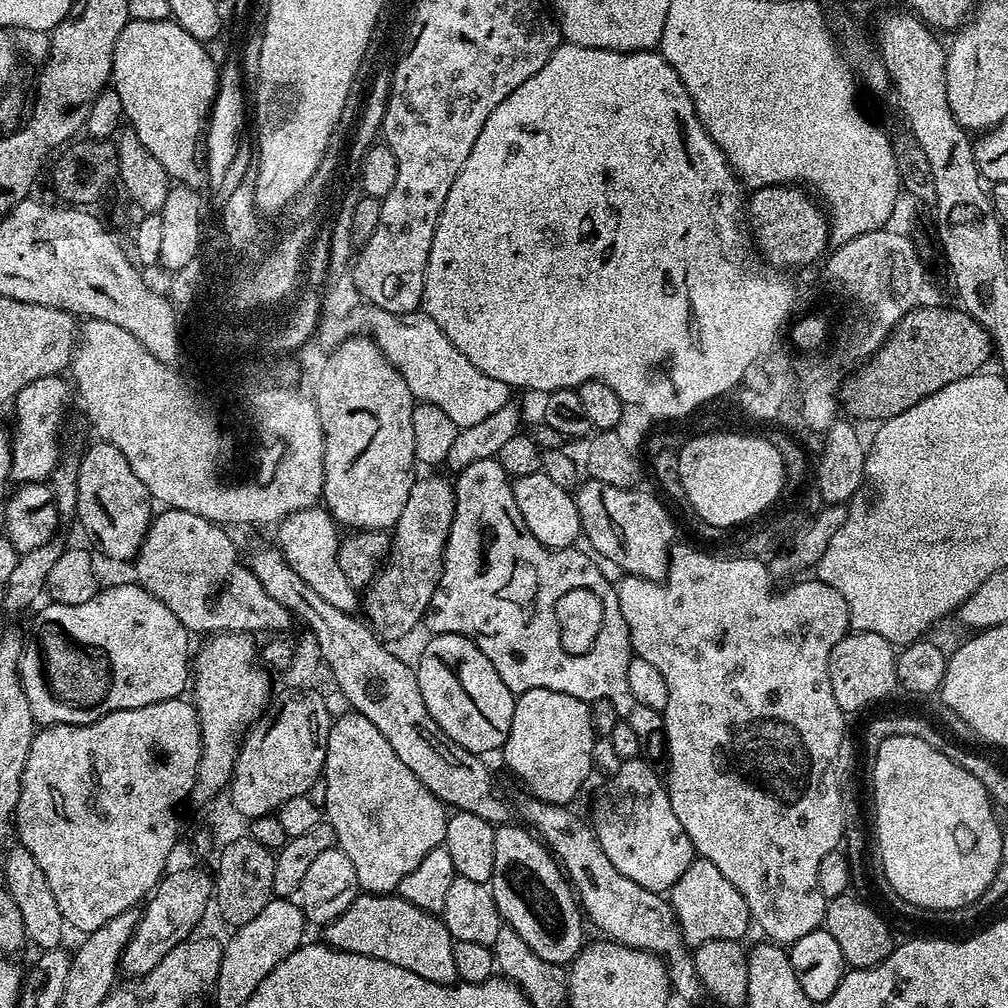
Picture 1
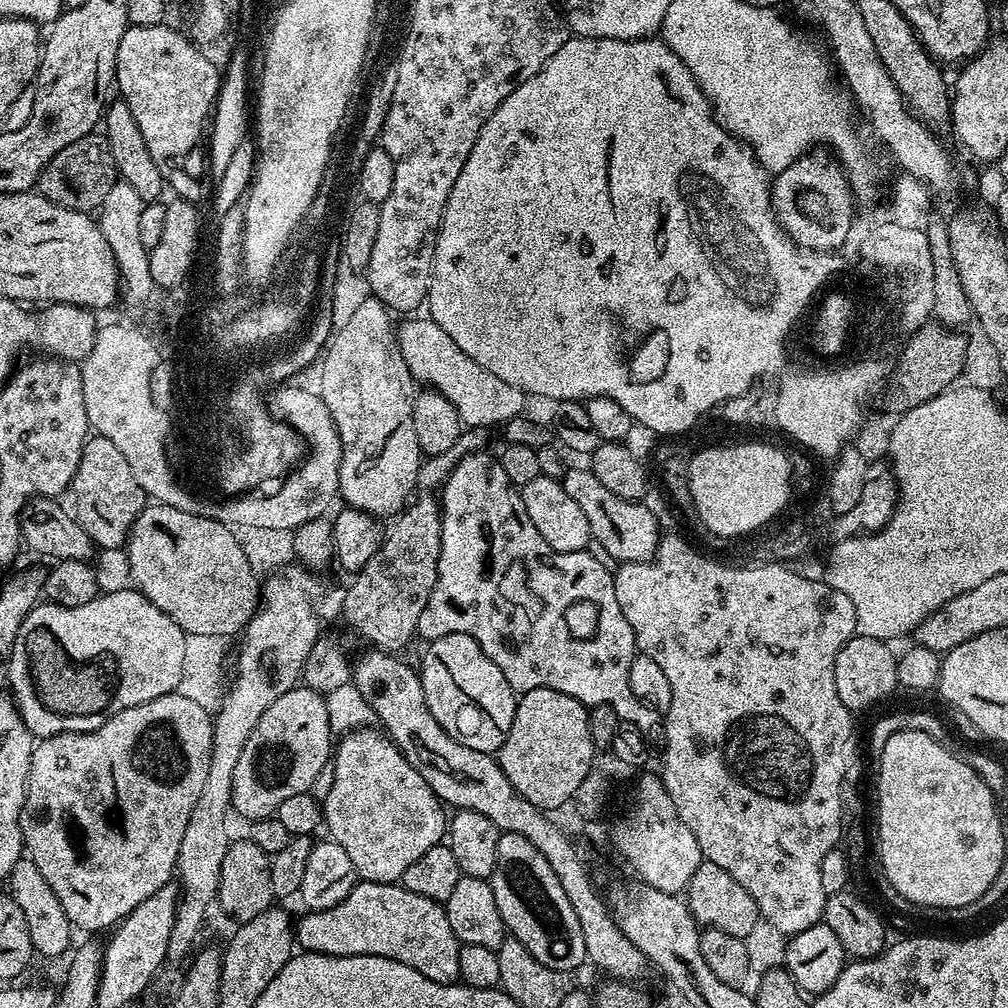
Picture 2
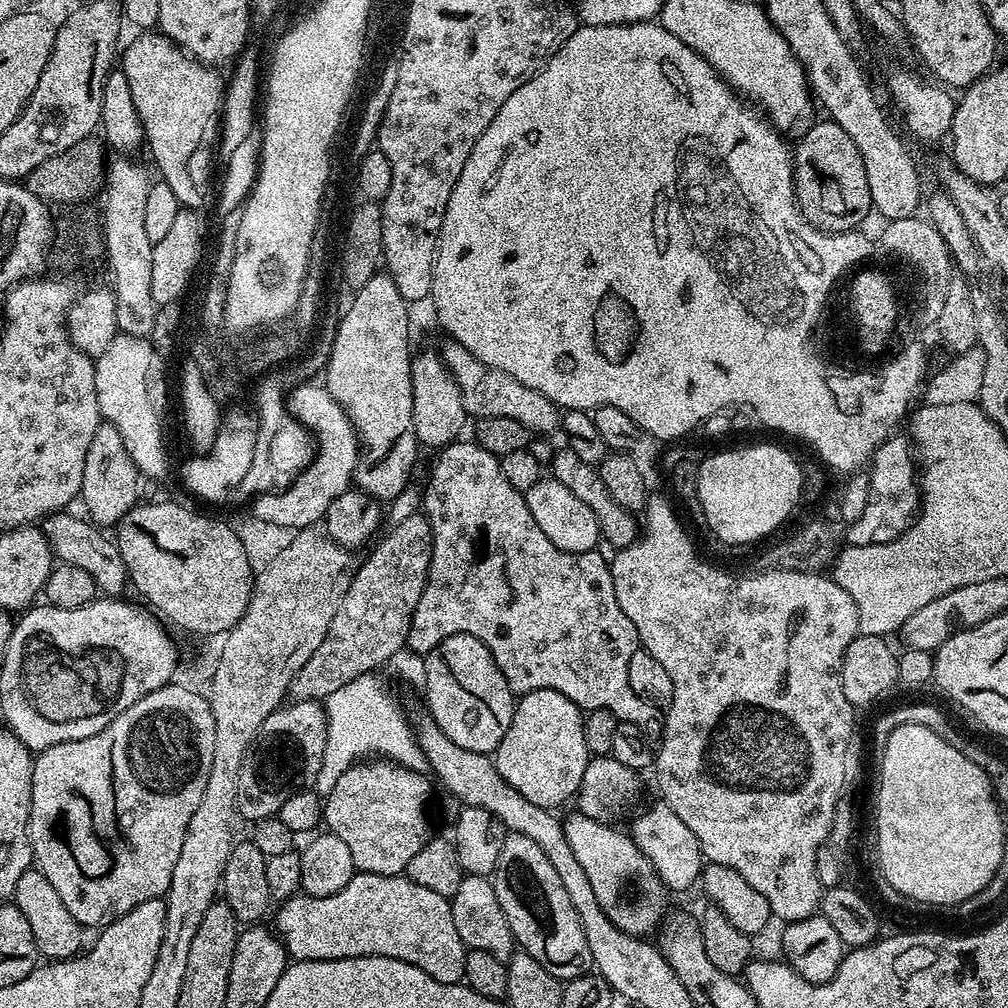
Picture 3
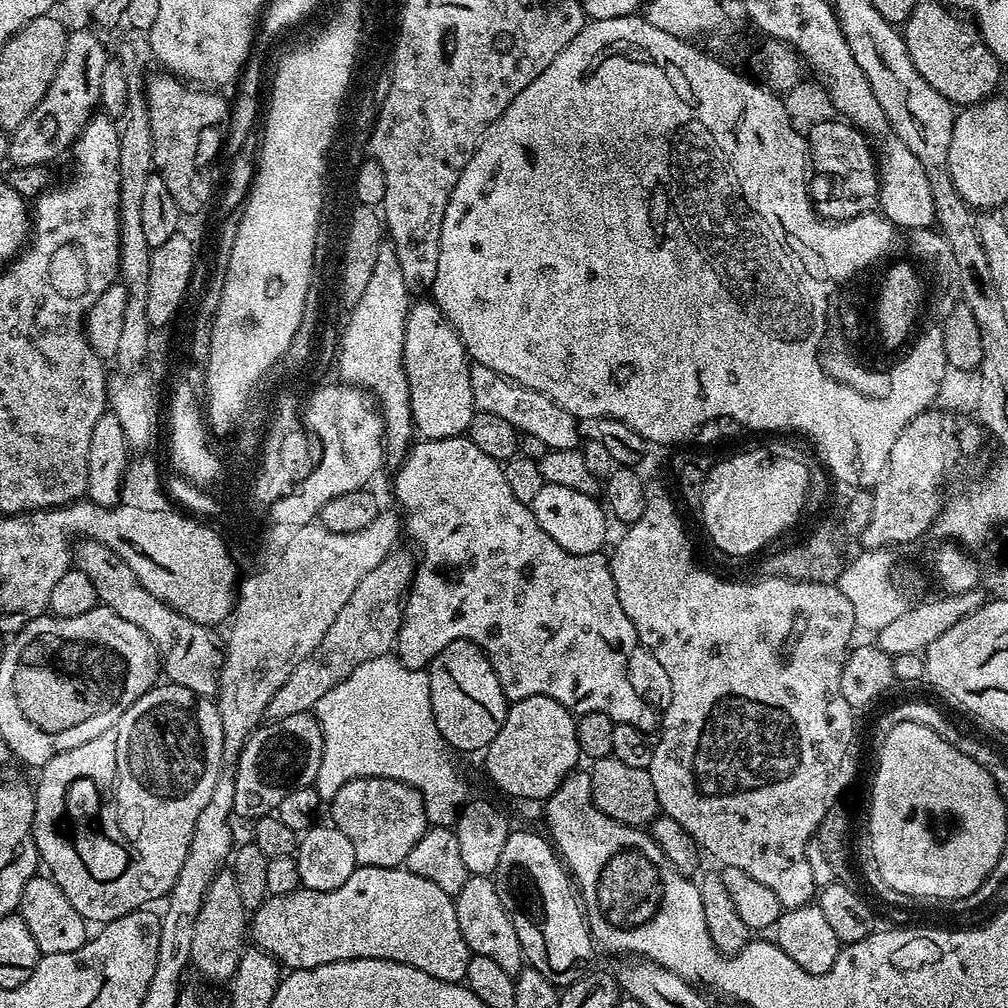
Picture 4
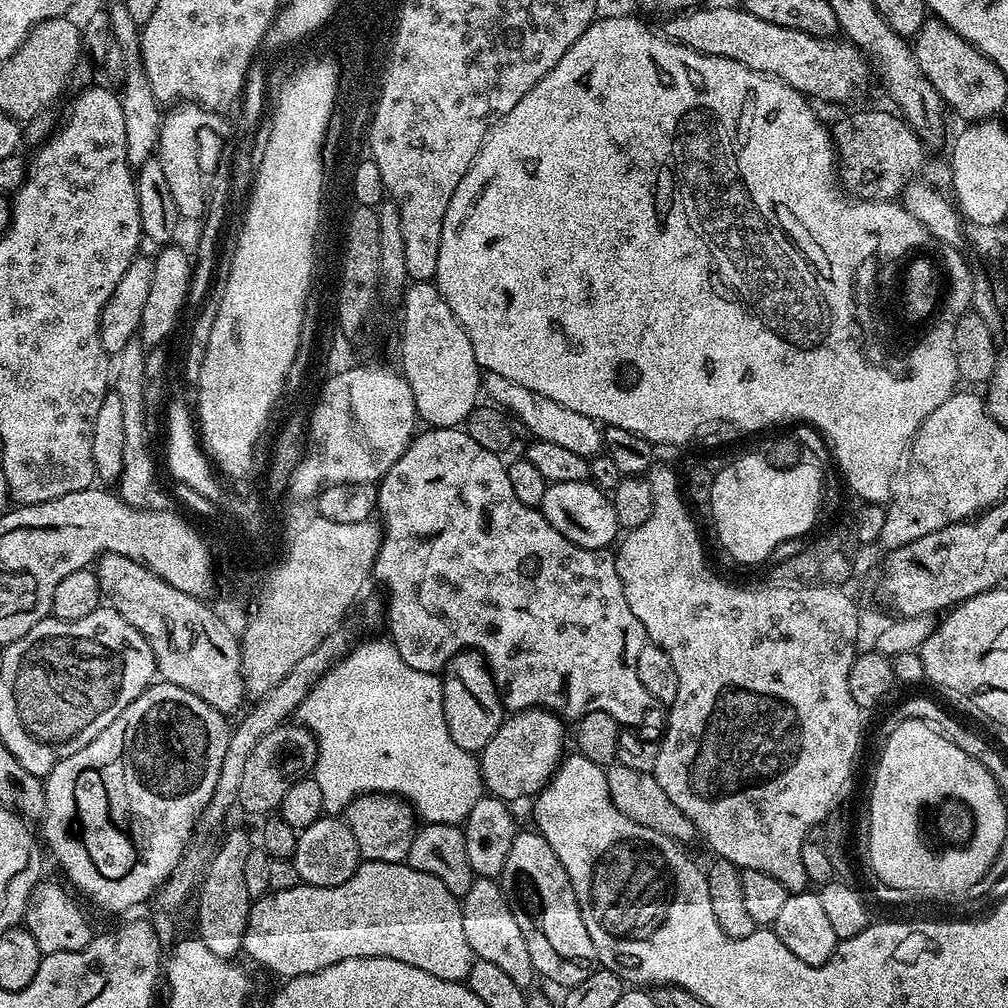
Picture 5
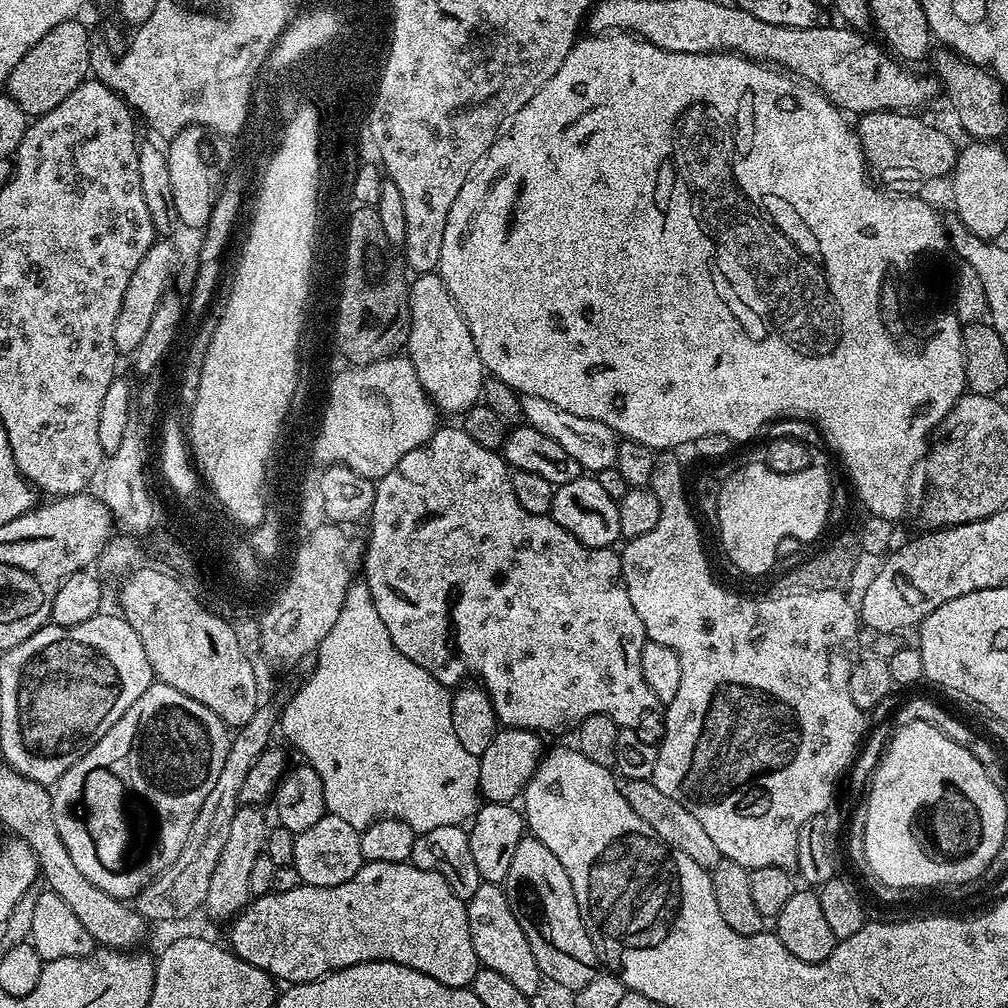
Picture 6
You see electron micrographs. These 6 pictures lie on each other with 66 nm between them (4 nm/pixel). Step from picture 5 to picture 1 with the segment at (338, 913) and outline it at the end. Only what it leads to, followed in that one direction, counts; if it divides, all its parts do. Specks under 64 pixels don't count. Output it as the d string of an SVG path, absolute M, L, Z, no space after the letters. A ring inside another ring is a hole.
M357 895L356 900L350 902L350 906L346 906L346 910L342 910L338 918L323 925L322 932L324 932L323 943L330 945L331 948L352 954L366 954L366 958L378 958L382 962L390 962L390 966L402 966L402 970L410 970L410 974L418 974L418 978L426 978L426 982L445 986L457 983L452 949L454 941L443 920L435 912L418 910L418 906L406 902L401 896Z

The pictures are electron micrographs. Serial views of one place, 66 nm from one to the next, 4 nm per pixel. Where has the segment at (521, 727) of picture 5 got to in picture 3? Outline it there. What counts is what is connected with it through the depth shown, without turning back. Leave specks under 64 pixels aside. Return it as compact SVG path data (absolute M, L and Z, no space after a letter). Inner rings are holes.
M539 688L533 692L525 692L516 700L516 709L510 718L510 730L502 738L494 753L496 769L522 798L534 802L534 806L542 806L549 810L559 809L559 804L564 804L573 799L580 790L582 774L586 774L586 766L590 753L586 746L584 733L585 713L566 694L558 694L558 690Z

